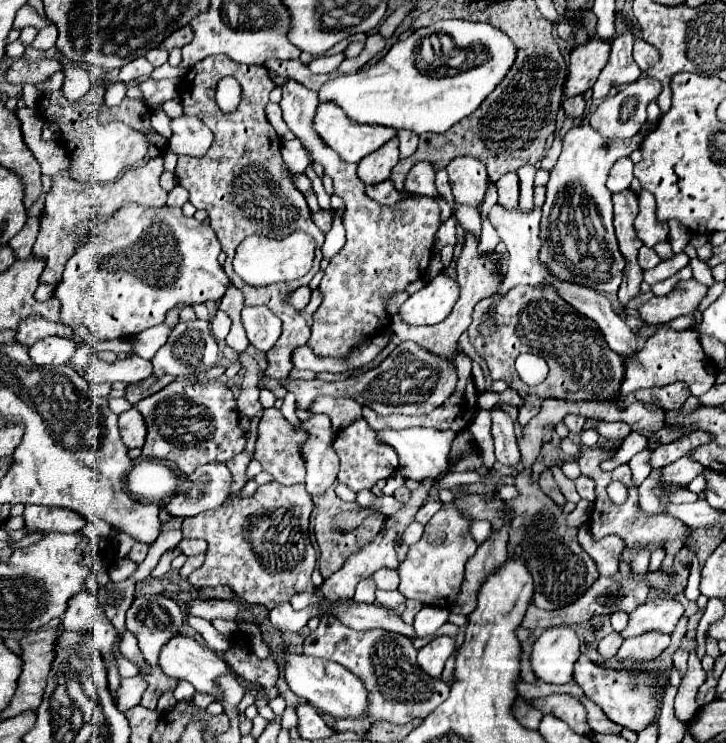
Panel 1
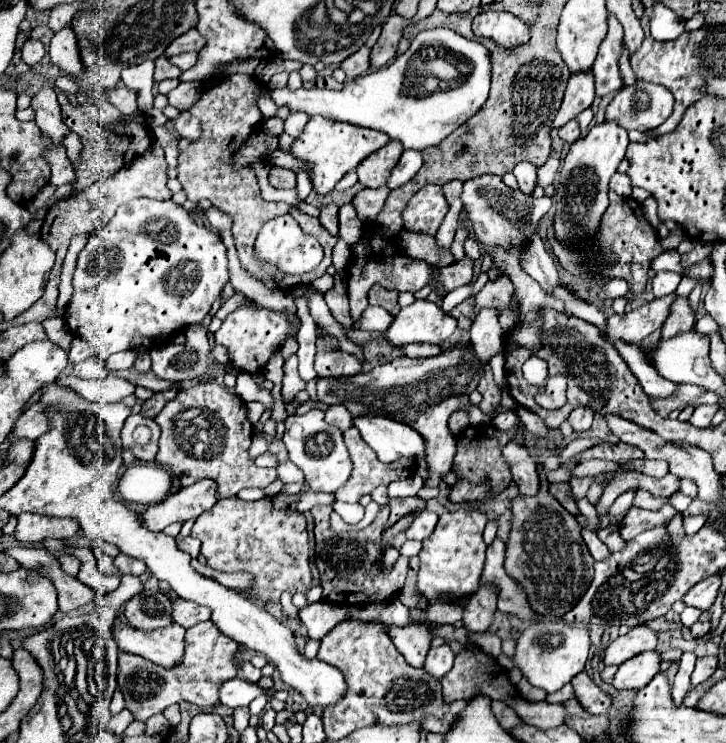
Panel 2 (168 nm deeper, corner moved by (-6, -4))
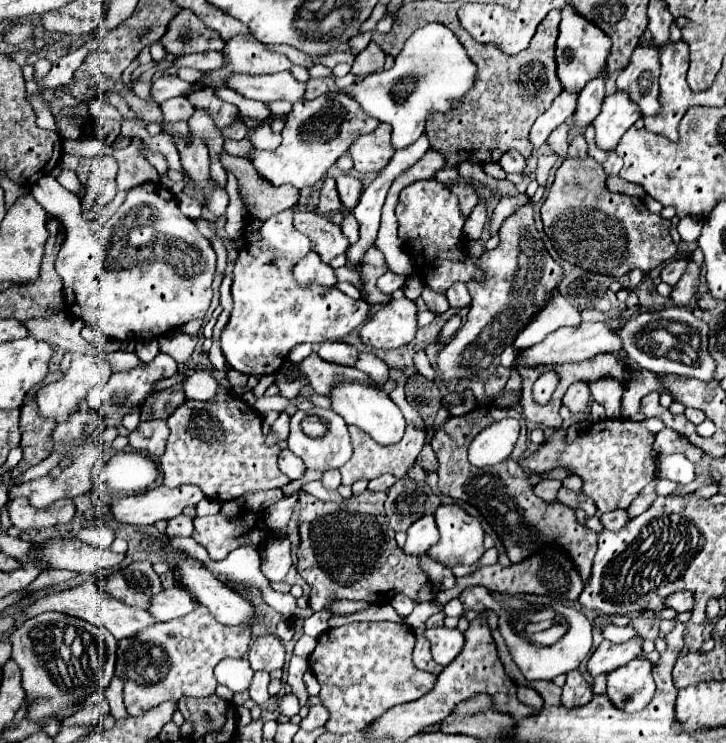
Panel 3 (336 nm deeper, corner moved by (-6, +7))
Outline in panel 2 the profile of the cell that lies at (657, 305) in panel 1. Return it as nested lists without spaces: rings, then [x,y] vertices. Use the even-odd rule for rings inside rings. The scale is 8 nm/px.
[[[676,293],[654,299],[626,315],[610,315],[608,339],[626,339],[626,343],[640,343],[652,331],[660,329],[670,315],[670,307],[676,301]]]

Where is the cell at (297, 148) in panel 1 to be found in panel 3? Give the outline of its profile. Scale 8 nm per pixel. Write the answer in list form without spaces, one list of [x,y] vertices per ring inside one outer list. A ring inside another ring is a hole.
[[[284,210],[272,216],[270,220],[266,220],[260,230],[260,240],[240,250],[236,266],[234,266],[234,282],[232,282],[234,308],[232,308],[228,324],[222,330],[220,348],[226,362],[234,370],[248,376],[276,374],[296,344],[302,344],[302,342],[318,344],[328,340],[330,342],[340,340],[348,336],[354,328],[362,326],[368,318],[370,304],[366,300],[352,300],[346,294],[342,294],[336,286],[320,286],[316,282],[302,286],[294,278],[292,268],[310,252],[310,238],[294,228],[292,216],[294,216],[292,210]]]

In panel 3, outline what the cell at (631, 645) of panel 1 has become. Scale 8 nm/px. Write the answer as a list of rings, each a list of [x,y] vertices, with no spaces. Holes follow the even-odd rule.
[[[634,658],[630,664],[610,672],[606,678],[606,696],[624,712],[642,710],[654,696],[652,664],[644,658]]]

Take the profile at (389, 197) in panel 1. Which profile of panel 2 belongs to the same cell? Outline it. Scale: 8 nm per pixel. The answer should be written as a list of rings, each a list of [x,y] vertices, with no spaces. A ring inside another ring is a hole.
[[[382,187],[382,189],[360,189],[356,193],[354,201],[352,201],[360,221],[362,223],[372,223],[376,219],[376,215],[382,211],[382,205],[386,203],[388,195],[390,195],[388,187]]]

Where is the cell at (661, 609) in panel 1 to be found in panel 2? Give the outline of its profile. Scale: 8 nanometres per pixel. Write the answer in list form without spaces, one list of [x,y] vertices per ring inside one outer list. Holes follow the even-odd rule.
[[[636,625],[632,627],[624,637],[618,637],[616,641],[612,641],[604,653],[604,663],[606,665],[620,665],[626,659],[642,653],[642,651],[650,651],[656,649],[658,643],[658,631],[654,631],[648,625]]]

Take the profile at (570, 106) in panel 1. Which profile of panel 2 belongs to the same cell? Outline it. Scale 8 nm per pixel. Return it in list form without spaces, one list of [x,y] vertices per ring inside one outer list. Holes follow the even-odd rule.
[[[572,119],[568,121],[564,127],[558,129],[558,135],[568,141],[568,143],[574,143],[578,137],[580,137],[580,125],[578,125],[578,119]]]

